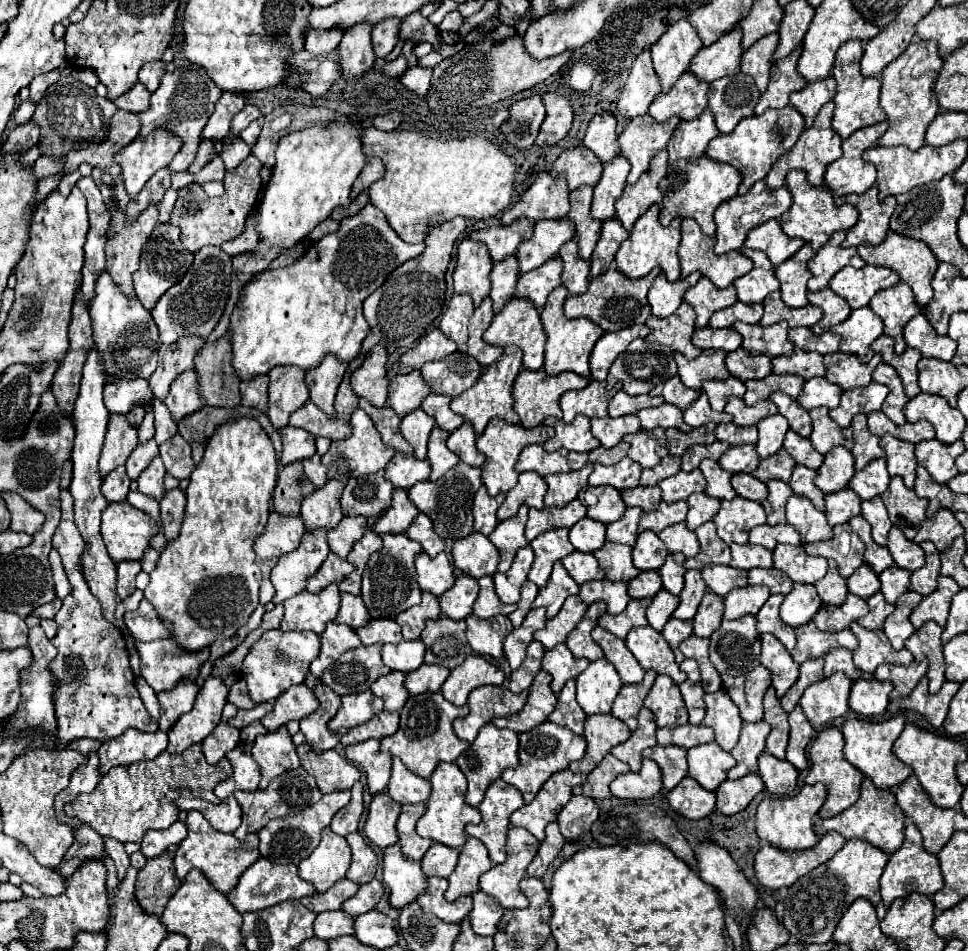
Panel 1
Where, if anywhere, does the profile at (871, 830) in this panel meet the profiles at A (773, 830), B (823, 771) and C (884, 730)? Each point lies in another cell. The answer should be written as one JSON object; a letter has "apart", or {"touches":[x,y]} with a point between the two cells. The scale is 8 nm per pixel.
{"A":{"touches":[813,829]},"B":{"touches":[846,807]},"C":{"touches":[877,787]}}

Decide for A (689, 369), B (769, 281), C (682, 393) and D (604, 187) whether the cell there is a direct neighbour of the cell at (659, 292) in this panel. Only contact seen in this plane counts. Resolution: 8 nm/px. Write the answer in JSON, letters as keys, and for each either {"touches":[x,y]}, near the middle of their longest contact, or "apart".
{"A":"apart","B":"apart","C":"apart","D":"apart"}

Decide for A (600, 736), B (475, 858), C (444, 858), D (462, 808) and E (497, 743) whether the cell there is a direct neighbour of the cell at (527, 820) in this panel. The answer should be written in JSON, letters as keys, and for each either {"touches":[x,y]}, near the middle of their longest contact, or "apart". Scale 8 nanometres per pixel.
{"A":{"touches":[577,772]},"B":"apart","C":"apart","D":"apart","E":"apart"}

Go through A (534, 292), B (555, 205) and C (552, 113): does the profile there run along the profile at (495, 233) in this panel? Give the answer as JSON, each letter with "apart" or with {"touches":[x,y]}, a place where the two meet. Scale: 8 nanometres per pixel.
{"A":"apart","B":{"touches":[518,219]},"C":"apart"}

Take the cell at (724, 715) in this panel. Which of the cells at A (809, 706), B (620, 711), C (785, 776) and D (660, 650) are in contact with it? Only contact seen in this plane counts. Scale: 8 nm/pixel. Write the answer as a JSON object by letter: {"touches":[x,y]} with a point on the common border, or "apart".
{"A":"apart","B":"apart","C":"apart","D":"apart"}

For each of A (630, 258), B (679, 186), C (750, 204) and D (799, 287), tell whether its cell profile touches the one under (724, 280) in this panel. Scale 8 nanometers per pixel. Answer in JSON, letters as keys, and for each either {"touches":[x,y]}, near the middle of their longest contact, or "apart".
{"A":{"touches":[678,247]},"B":{"touches":[699,226]},"C":{"touches":[722,253]},"D":"apart"}

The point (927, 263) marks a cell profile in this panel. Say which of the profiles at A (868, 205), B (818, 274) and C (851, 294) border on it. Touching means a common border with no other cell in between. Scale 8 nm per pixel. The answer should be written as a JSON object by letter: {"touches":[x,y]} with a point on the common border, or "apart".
{"A":{"touches":[874,245]},"B":{"touches":[859,256]},"C":{"touches":[885,267]}}

